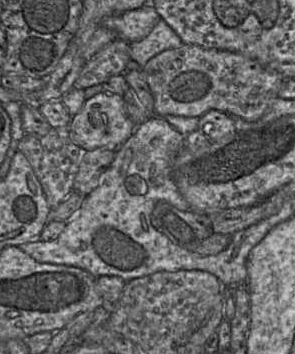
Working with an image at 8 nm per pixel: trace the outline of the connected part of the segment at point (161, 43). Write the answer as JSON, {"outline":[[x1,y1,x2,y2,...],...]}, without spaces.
{"outline":[[160,19,146,37,130,44,130,58,143,68,154,56,182,45,183,42,175,31]]}

